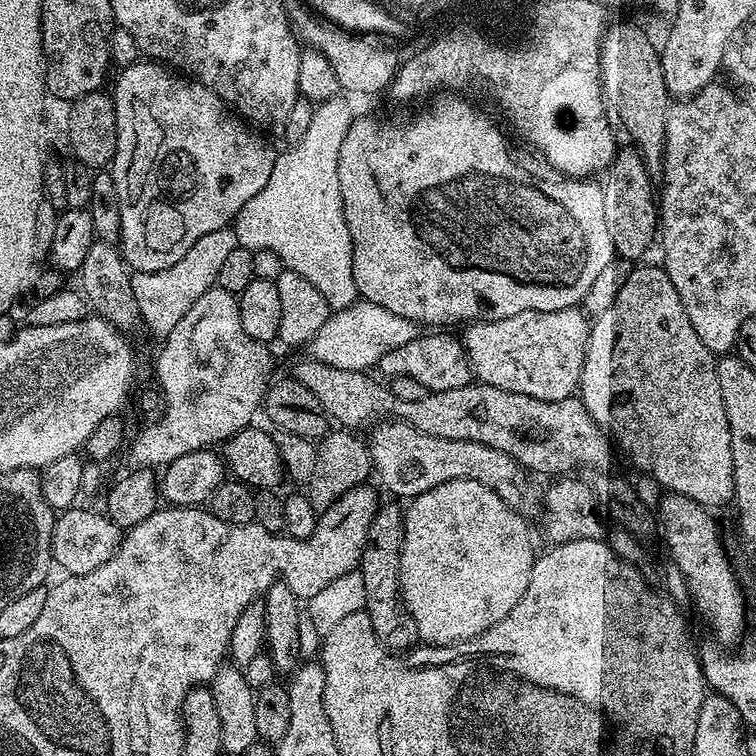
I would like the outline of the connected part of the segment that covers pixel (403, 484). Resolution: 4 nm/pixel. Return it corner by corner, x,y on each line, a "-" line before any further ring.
389,418
379,421
371,429
366,443
368,453
372,455
372,466
375,475
380,475
380,480
396,496
411,498
418,494
426,494
426,490
434,490
434,486
442,486
442,482
451,480
473,480
482,482
492,491
493,496
502,498
504,507
513,508
519,516
532,518
542,508
542,488
535,484
533,473
523,468
510,454
502,454
502,450
486,446
483,442
470,442
469,440
451,440
450,438
434,438
434,434
422,434
414,426
410,426
405,420

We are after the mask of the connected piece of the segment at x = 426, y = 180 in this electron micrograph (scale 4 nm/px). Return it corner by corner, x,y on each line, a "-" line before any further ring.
460,94
437,95
424,106
429,108
422,109
413,120
379,120
376,116
357,115
350,130
346,130
346,138
342,138
342,146
338,150
338,186
342,190
346,226
350,226
357,293
378,306
386,306
386,310
393,314
410,318
418,326
463,325
478,320
514,318
514,314
522,314
526,310
549,312
577,307
593,285
594,278
614,258
610,229
606,227
606,206
602,202
603,187
592,178
560,178
557,184
552,180
535,180
526,169
516,165
504,137
505,129
500,129
482,109
475,108
464,98

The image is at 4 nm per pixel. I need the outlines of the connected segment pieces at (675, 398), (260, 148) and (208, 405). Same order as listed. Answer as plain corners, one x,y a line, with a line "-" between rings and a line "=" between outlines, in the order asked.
636,266
614,304
591,321
578,389
578,398
594,422
607,431
615,447
628,455
638,471
653,476
664,490
682,494
709,510
731,505
736,494
730,422
726,422
716,362
714,353
706,350
702,338
694,334
682,298
678,298
678,290
674,290
674,282
663,267
=
137,62
130,65
129,68
119,69
120,77
116,80
116,92
114,99
116,101
116,121
118,122
118,142
116,143
116,156
112,159
110,171
114,182
118,186
118,206
122,214
122,226
120,227
120,239
118,248
123,255
124,263
132,272
153,272
154,270
166,270
166,266
174,266
202,234
211,234
214,230
222,230
229,227
235,221
236,216
270,182
270,174
274,170
277,149
272,149
266,141
263,140
259,131
253,130
233,109
225,104
224,100
214,90
210,90
204,84
199,84
196,80
173,70
159,62
=
215,287
206,290
190,310
186,310
182,322
174,326
163,337
164,345
156,356
156,376
160,379
158,388
164,393
164,412
156,421
149,423
127,445
129,465
133,469
159,469
182,454
190,454
199,448
211,449
228,440
238,430
253,423
252,415
259,413
266,389
269,387
268,375
272,372
272,356
267,343
250,338
242,330
239,303
233,293

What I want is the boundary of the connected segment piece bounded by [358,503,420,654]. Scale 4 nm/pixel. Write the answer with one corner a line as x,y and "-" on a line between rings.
381,503
374,514
374,522
370,522
358,569
362,574
362,582
366,585
364,607
371,626
384,648
396,654
409,651
420,640
414,620
404,607
400,594
400,551
403,533
404,508
401,505

